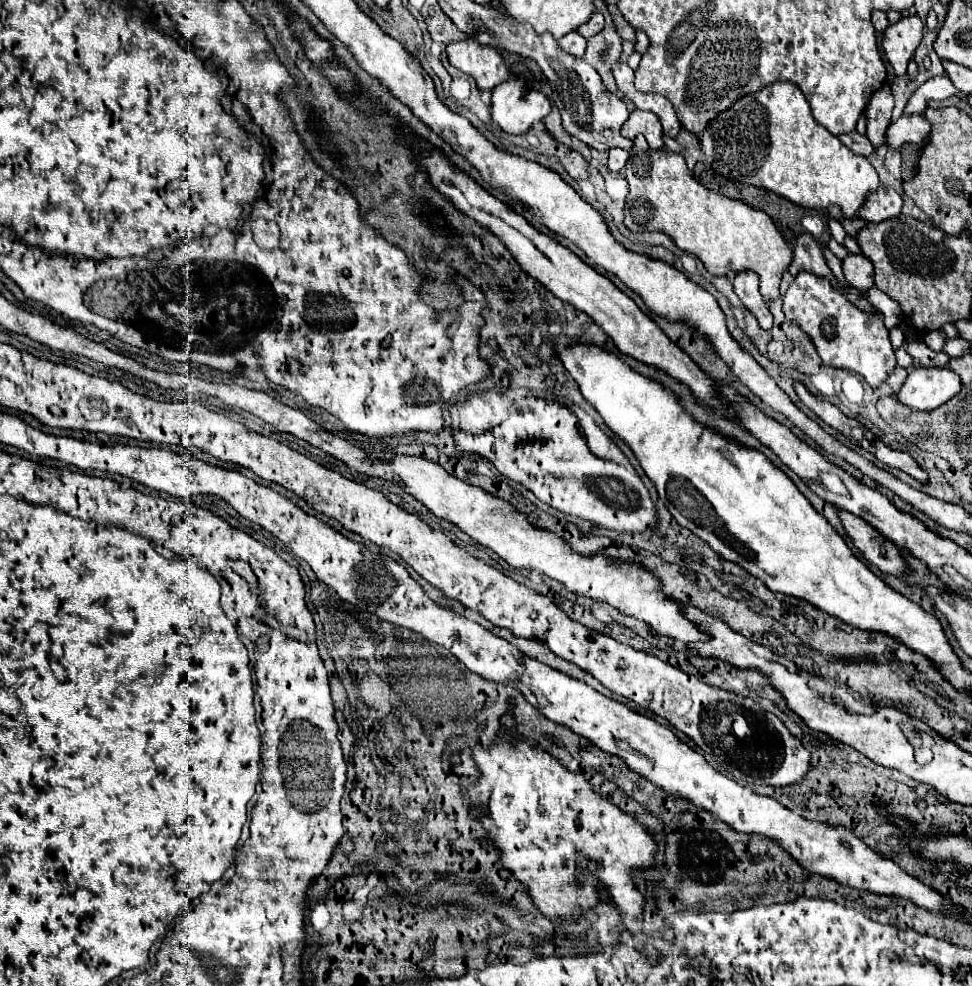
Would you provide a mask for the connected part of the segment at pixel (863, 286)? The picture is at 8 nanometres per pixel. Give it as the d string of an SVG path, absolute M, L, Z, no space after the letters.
M848 253L846 259L842 261L842 271L844 271L846 281L854 289L858 289L860 293L866 293L868 289L874 287L872 263L864 255L852 255L852 253Z

